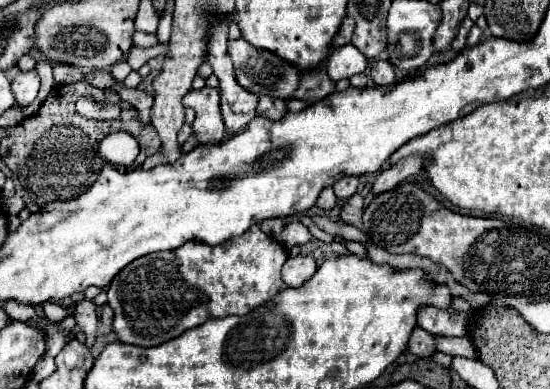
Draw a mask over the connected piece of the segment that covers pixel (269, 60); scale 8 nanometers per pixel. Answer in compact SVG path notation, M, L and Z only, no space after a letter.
M237 39L237 41L229 41L227 43L227 53L231 55L233 61L233 71L235 71L235 79L239 81L239 85L255 95L273 95L273 97L281 97L281 99L289 99L293 95L293 91L299 85L299 71L289 65L287 61L279 59L275 53L265 51L265 49L257 49L251 43L247 43L245 39Z

